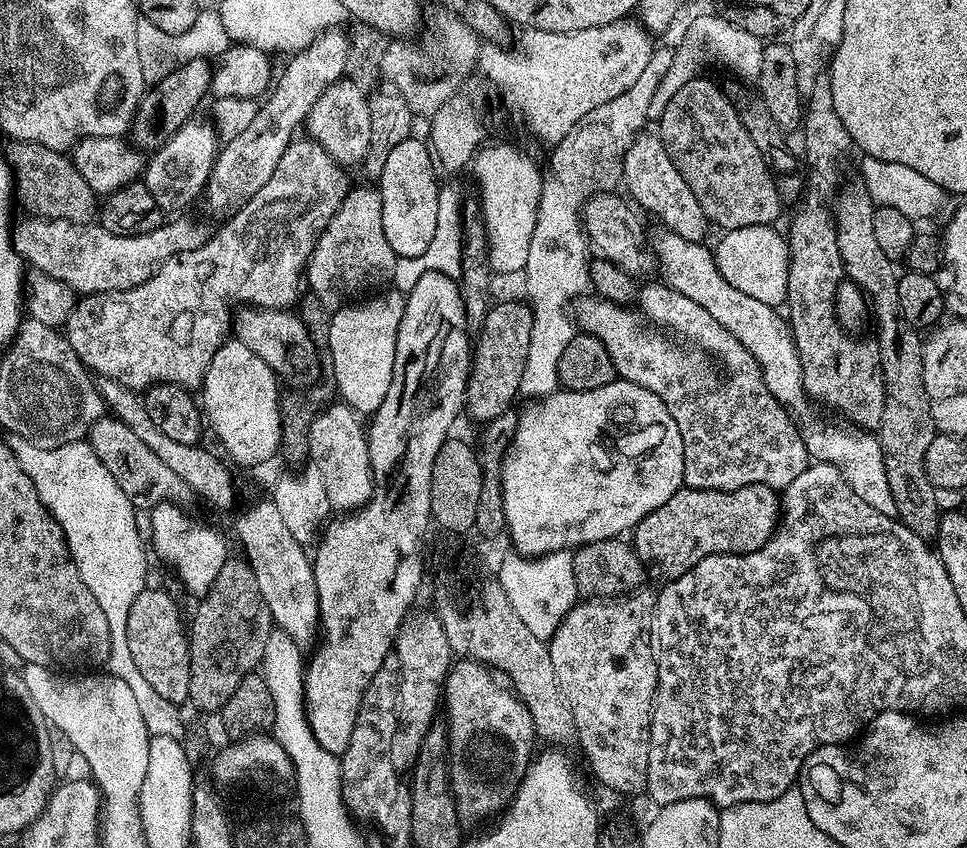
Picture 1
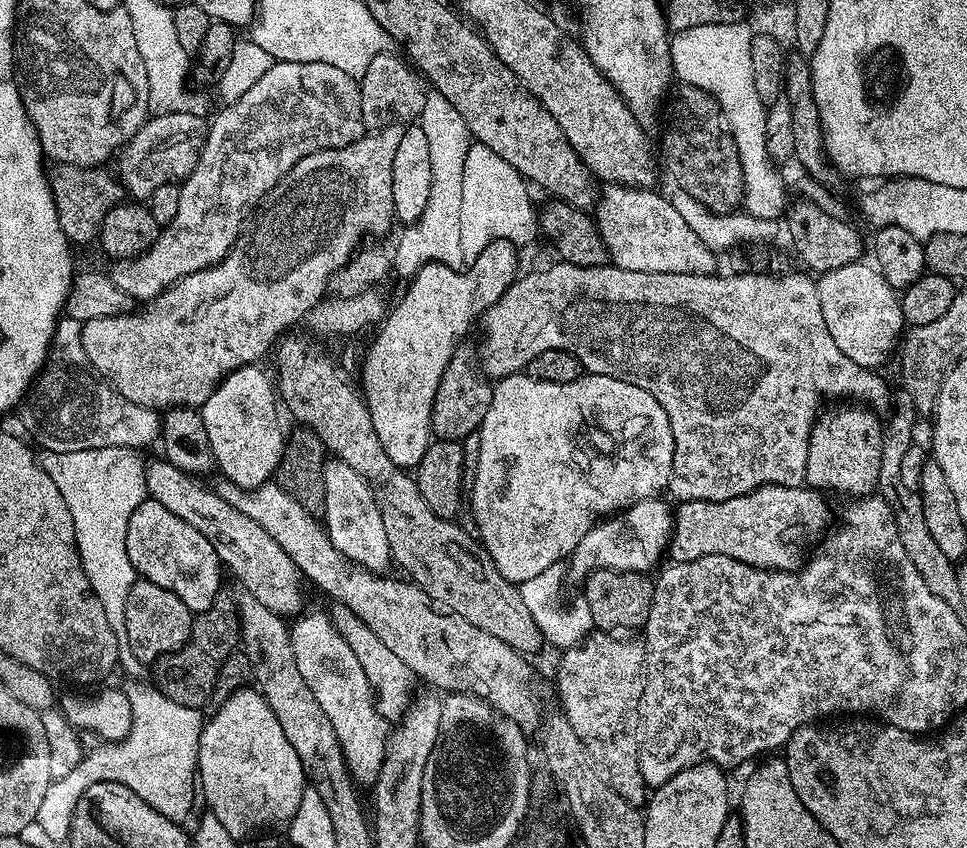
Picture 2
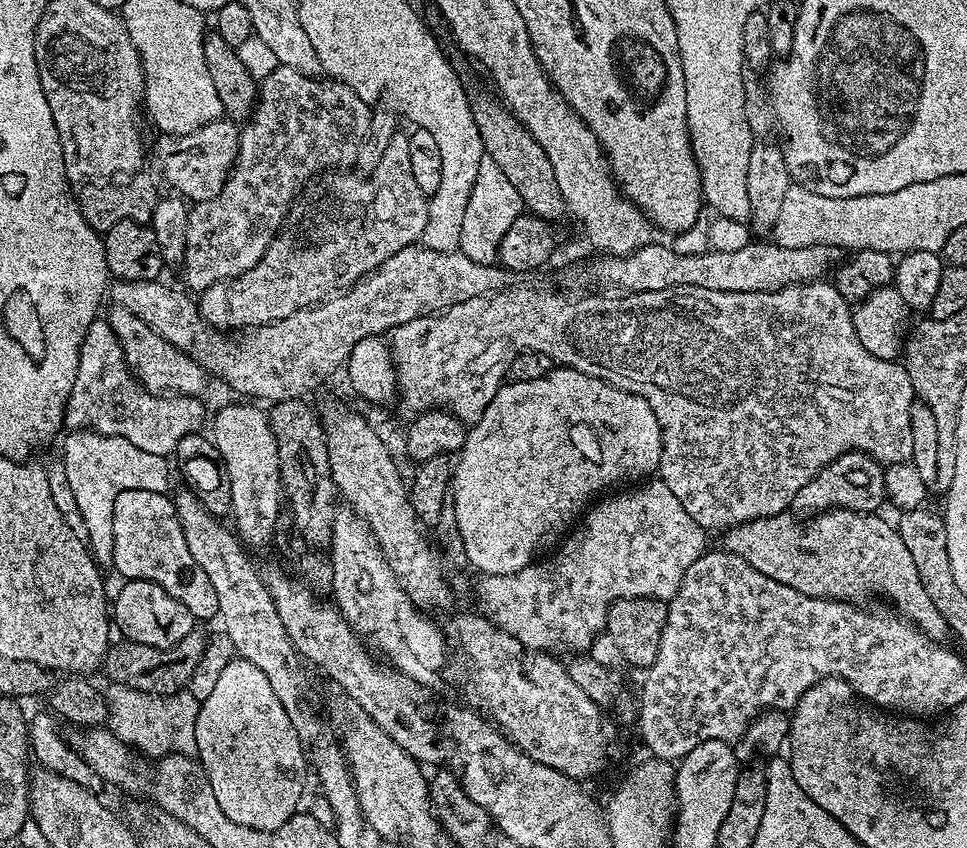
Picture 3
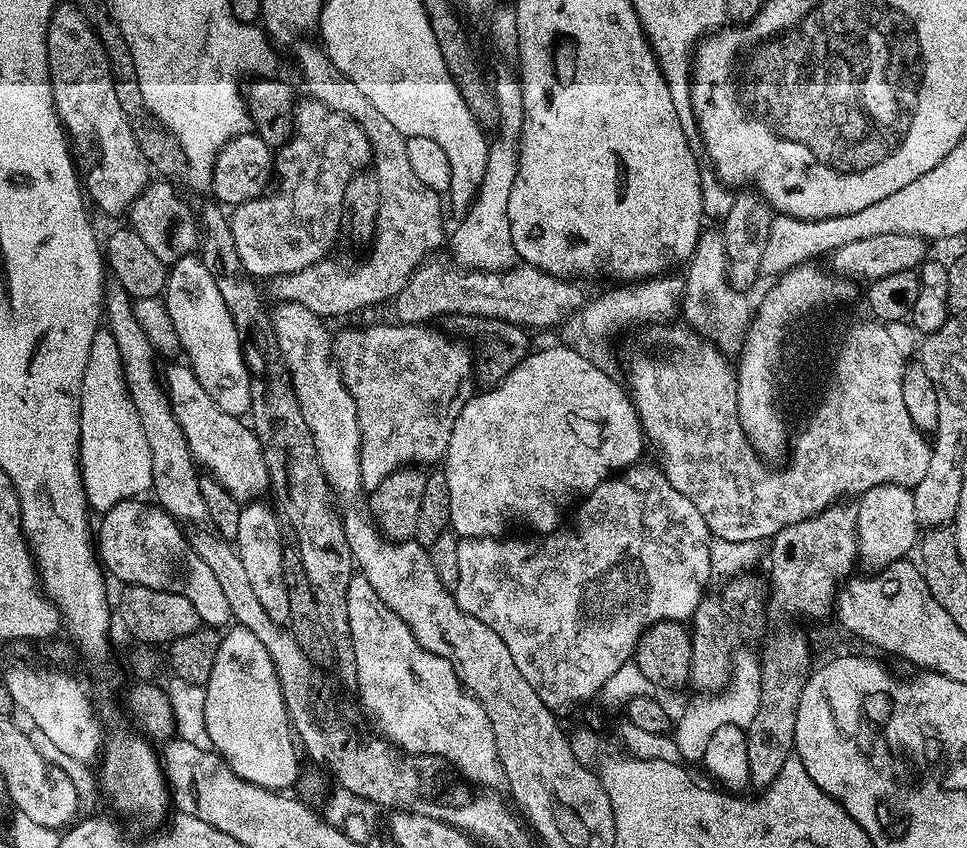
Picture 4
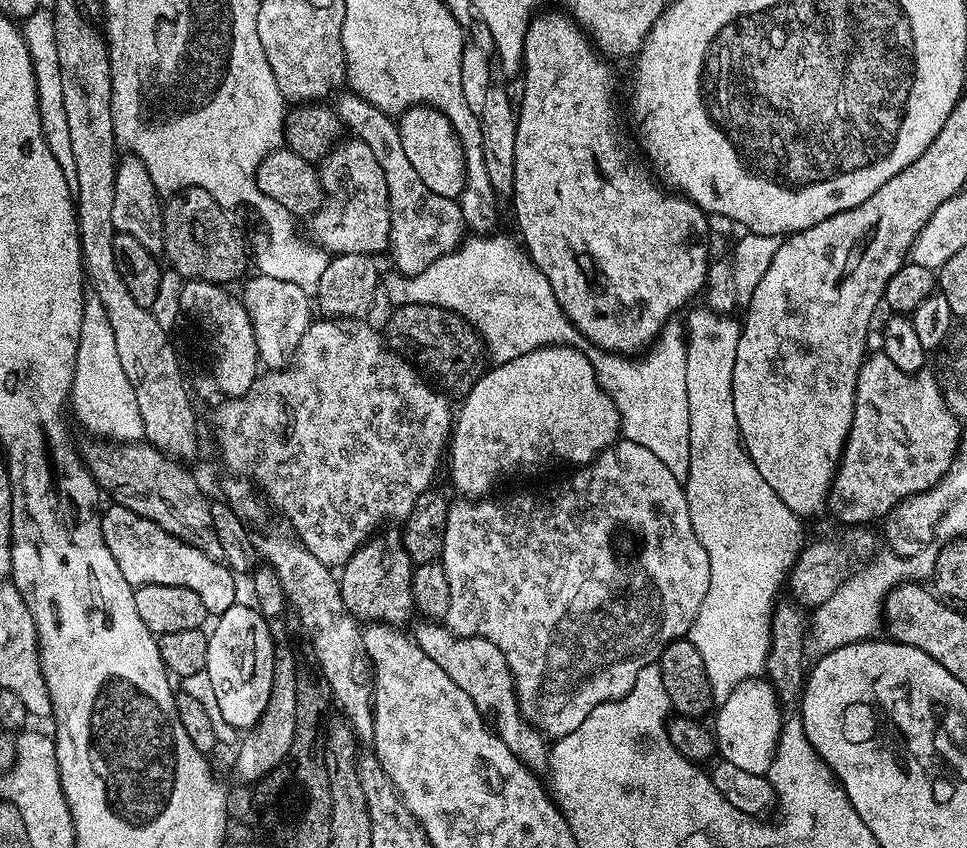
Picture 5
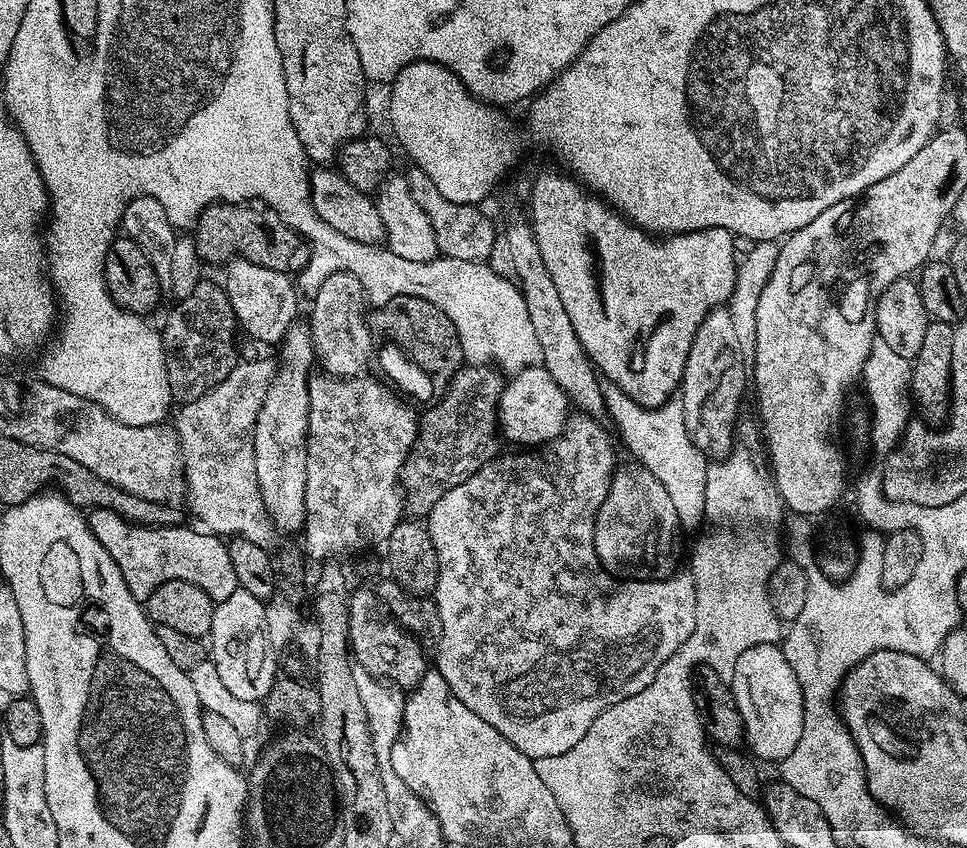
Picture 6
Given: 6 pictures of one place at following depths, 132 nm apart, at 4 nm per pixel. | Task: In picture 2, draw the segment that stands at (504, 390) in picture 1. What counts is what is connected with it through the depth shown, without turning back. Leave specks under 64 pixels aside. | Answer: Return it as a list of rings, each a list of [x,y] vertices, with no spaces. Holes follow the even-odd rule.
[[[461,342],[456,347],[446,368],[446,374],[442,376],[442,382],[438,384],[438,394],[434,394],[432,434],[438,440],[464,440],[468,434],[479,429],[482,418],[486,418],[486,410],[490,410],[493,385],[490,383],[489,377],[485,376],[483,371],[478,367],[477,345],[475,343],[468,343]]]

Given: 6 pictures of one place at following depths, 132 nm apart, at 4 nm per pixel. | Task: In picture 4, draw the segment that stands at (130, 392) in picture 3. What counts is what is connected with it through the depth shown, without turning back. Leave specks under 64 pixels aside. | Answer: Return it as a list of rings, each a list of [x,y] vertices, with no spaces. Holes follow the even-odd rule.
[[[187,363],[172,364],[162,376],[166,385],[168,401],[172,403],[174,414],[186,434],[192,456],[201,469],[207,470],[212,477],[222,482],[230,490],[233,498],[241,502],[252,502],[264,491],[269,491],[270,481],[263,446],[252,428],[239,416],[231,416],[206,394],[202,382],[193,374]]]

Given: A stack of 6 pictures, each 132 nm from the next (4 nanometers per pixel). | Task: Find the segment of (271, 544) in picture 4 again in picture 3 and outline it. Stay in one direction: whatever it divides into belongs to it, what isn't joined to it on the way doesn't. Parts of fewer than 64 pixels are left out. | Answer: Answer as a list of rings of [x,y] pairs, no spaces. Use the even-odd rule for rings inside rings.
[[[240,402],[244,404],[228,404],[220,413],[216,416],[216,429],[210,432],[211,439],[216,441],[216,448],[222,454],[222,458],[226,462],[226,470],[230,474],[230,498],[232,499],[232,516],[236,524],[234,523],[235,531],[238,533],[239,539],[243,541],[249,549],[252,548],[268,548],[272,543],[272,535],[274,534],[275,522],[278,519],[278,514],[282,509],[282,487],[279,468],[279,452],[278,442],[275,441],[275,436],[271,432],[271,426],[269,424],[269,417],[266,415],[263,407],[257,406],[252,402]]]

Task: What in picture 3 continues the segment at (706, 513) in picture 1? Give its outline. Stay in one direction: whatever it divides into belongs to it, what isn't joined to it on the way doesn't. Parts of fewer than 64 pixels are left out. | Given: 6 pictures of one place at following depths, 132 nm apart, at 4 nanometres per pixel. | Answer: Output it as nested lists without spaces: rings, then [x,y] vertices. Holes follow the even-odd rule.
[[[830,508],[826,512],[817,512],[803,522],[795,515],[780,512],[777,516],[763,516],[729,528],[723,536],[723,551],[733,552],[738,558],[750,562],[750,566],[754,566],[758,574],[766,574],[766,578],[774,578],[774,582],[782,582],[790,586],[790,590],[798,590],[798,594],[817,596],[823,600],[860,602],[863,601],[864,592],[877,592],[878,595],[893,600],[896,603],[895,611],[931,640],[943,641],[949,635],[948,623],[944,621],[942,614],[938,614],[926,590],[922,590],[922,581],[918,579],[914,558],[910,558],[910,550],[906,550],[906,542],[902,542],[899,527],[893,521],[891,524],[890,521],[883,520],[876,512]]]

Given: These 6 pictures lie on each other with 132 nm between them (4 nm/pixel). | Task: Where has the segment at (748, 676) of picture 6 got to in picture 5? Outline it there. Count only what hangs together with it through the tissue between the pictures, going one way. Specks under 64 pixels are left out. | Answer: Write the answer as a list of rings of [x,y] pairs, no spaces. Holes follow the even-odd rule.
[[[766,678],[743,680],[727,693],[724,705],[715,713],[714,735],[719,759],[734,762],[749,774],[765,775],[770,770],[770,762],[776,753],[776,743],[780,737],[781,701],[772,683]]]

